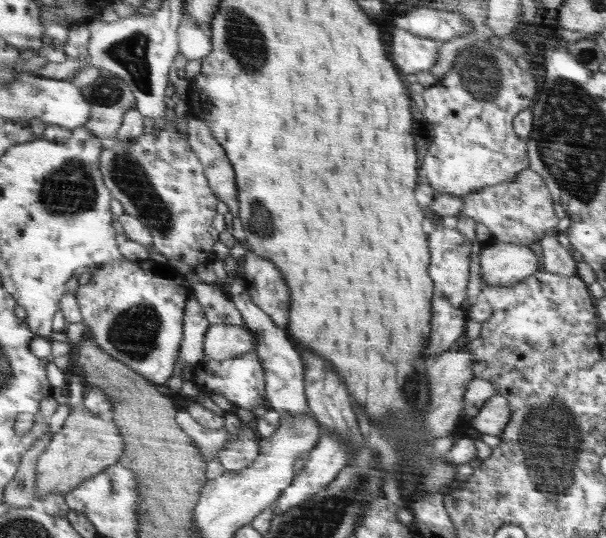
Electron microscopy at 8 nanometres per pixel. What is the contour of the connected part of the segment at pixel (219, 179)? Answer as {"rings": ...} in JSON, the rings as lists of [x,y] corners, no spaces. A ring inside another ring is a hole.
{"rings":[[[188,114],[188,140],[190,147],[204,166],[210,189],[228,205],[233,216],[239,214],[239,199],[235,173],[222,144],[212,135],[210,128],[200,118]]]}

